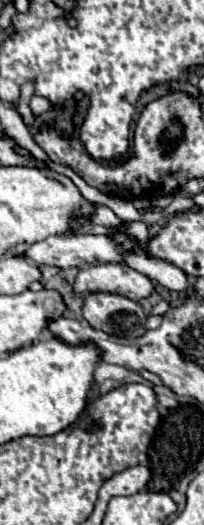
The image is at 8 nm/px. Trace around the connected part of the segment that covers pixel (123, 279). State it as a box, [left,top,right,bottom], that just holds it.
[74,264,154,302]

